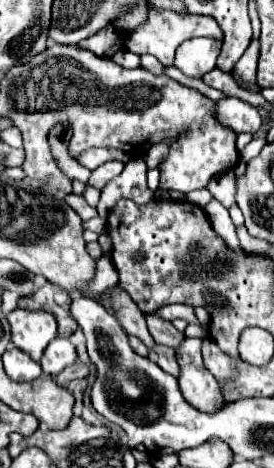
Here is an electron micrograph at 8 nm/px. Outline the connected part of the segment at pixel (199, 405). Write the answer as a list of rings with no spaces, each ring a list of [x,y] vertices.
[[[185,338],[177,352],[181,366],[179,386],[189,404],[201,412],[217,412],[223,408],[219,383],[205,368],[201,358],[201,338]]]

